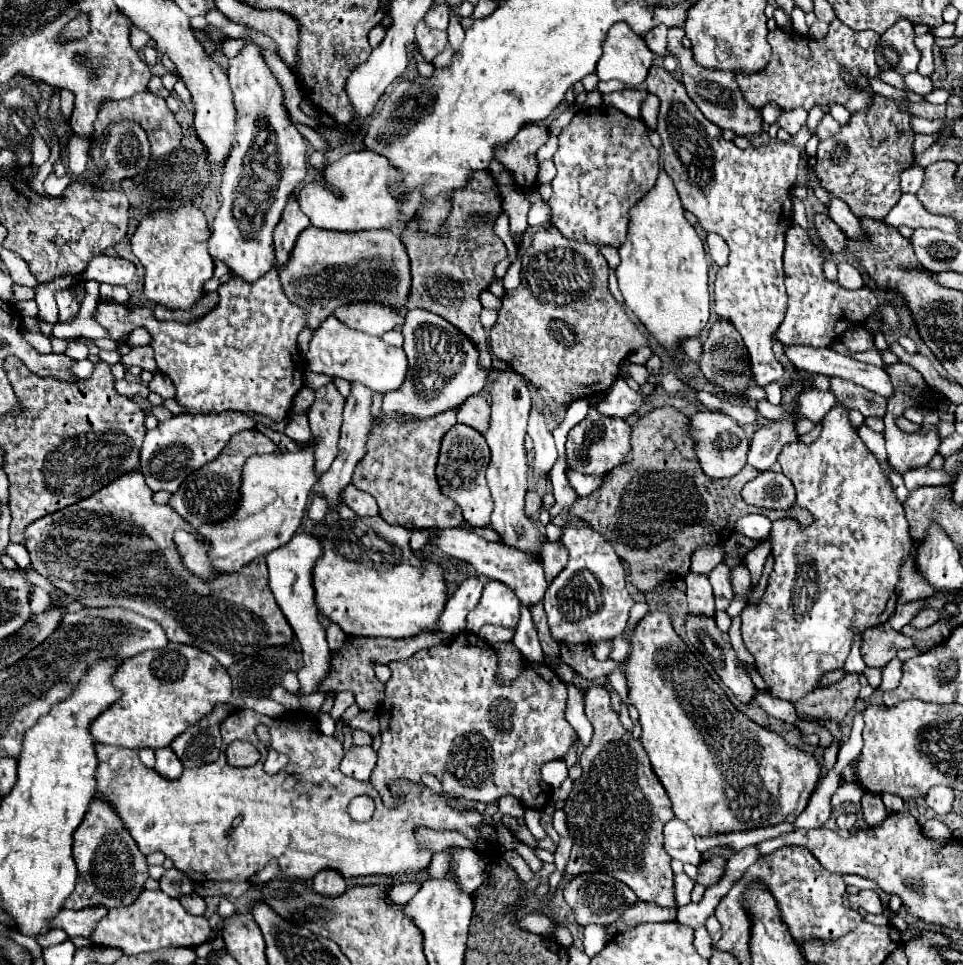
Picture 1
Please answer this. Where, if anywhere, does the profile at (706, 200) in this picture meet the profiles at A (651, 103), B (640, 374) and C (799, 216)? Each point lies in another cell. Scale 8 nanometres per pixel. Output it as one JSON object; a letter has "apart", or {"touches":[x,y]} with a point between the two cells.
{"A":{"touches":[659,107]},"B":"apart","C":{"touches":[791,204]}}

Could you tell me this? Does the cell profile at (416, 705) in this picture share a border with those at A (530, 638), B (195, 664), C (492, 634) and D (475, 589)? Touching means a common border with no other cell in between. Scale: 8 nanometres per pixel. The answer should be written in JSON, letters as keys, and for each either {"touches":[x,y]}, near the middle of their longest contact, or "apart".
{"A":{"touches":[533,662]},"B":"apart","C":{"touches":[483,641]},"D":{"touches":[458,634]}}

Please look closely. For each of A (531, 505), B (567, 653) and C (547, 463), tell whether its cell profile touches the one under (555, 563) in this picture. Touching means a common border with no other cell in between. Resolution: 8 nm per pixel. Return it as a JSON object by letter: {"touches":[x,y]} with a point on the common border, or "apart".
{"A":"apart","B":"apart","C":"apart"}

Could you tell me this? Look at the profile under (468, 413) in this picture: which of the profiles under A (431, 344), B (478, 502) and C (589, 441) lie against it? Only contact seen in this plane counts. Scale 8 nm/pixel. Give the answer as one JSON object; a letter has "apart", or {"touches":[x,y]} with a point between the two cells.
{"A":{"touches":[468,398]},"B":{"touches":[471,427]},"C":"apart"}

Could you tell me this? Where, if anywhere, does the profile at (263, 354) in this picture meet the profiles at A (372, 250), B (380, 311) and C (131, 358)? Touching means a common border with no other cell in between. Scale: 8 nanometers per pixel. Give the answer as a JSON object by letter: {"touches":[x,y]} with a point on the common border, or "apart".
{"A":{"touches":[290,299]},"B":"apart","C":{"touches":[153,357]}}

